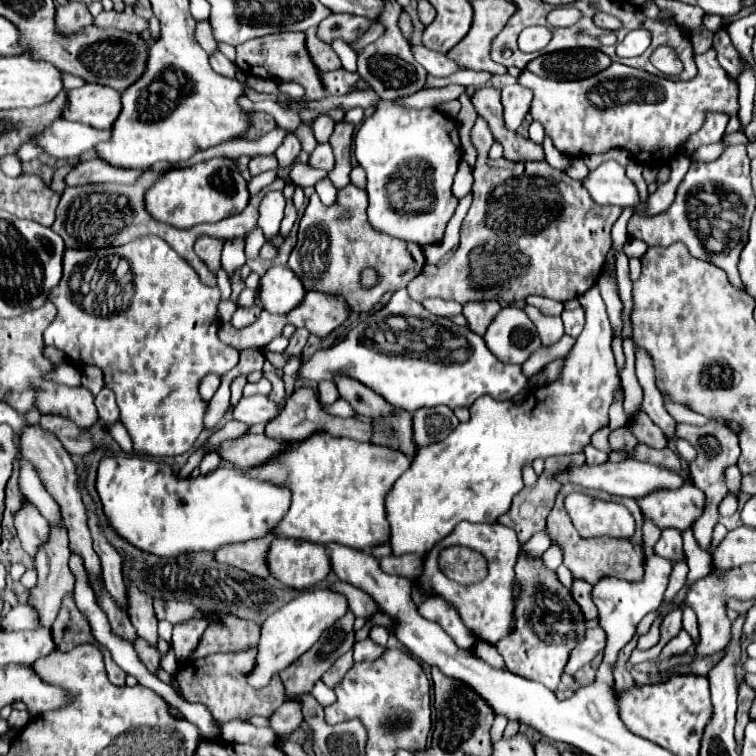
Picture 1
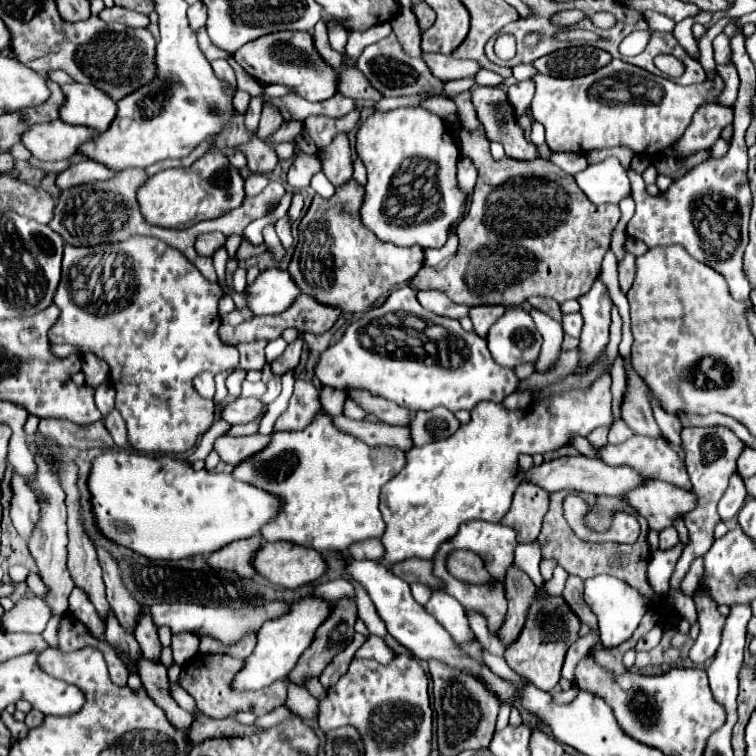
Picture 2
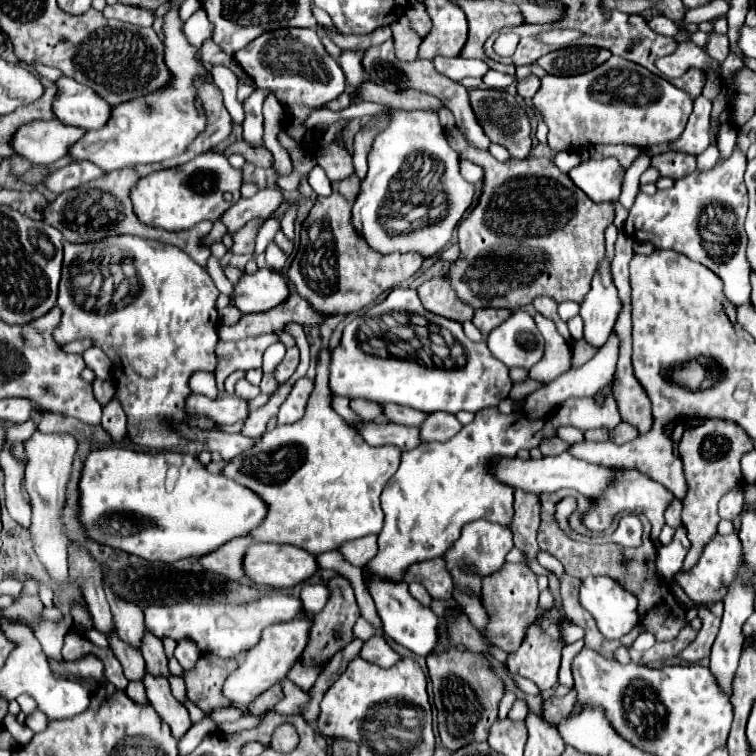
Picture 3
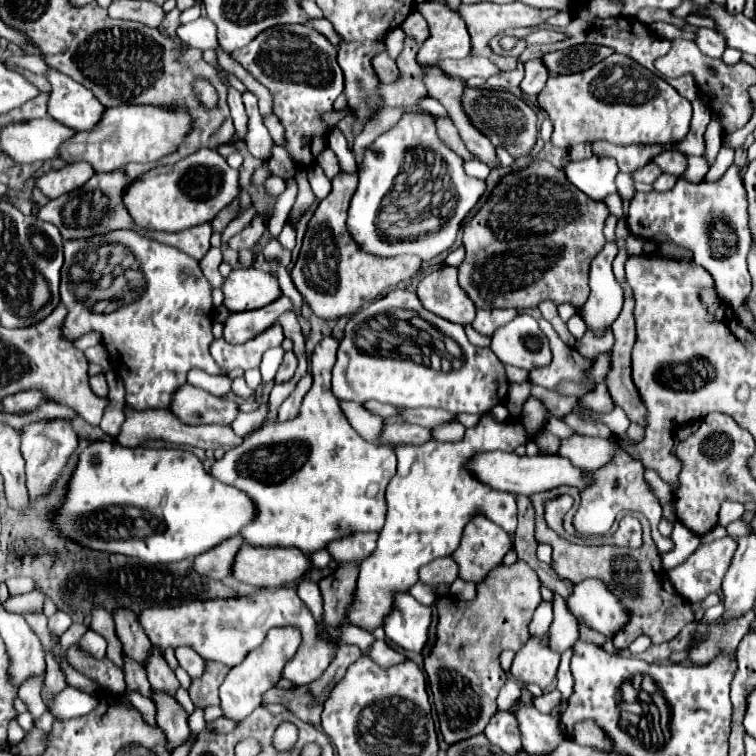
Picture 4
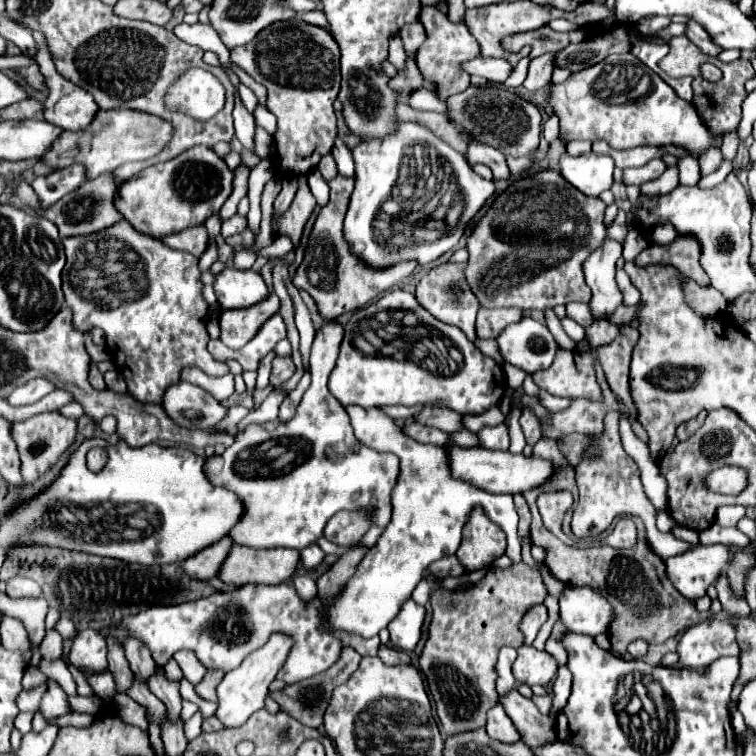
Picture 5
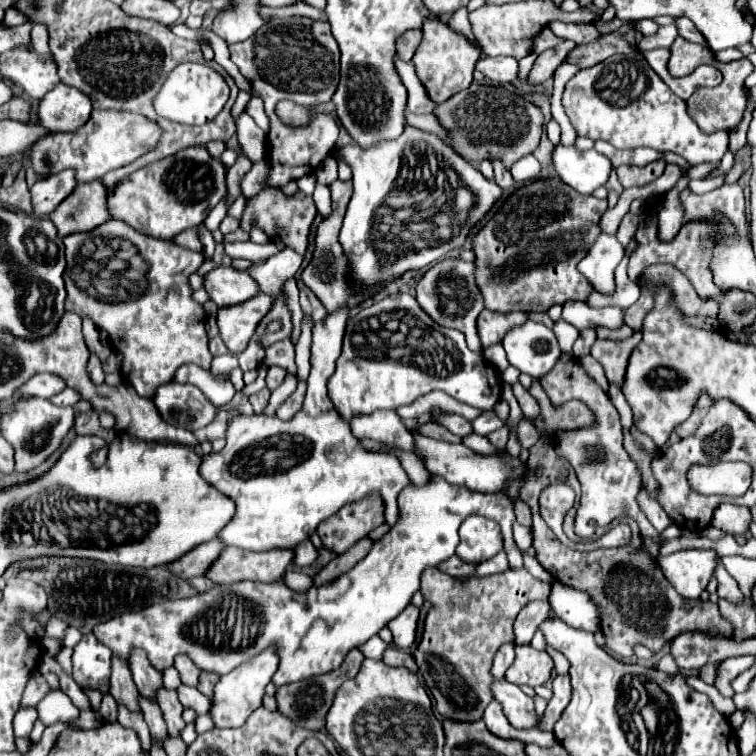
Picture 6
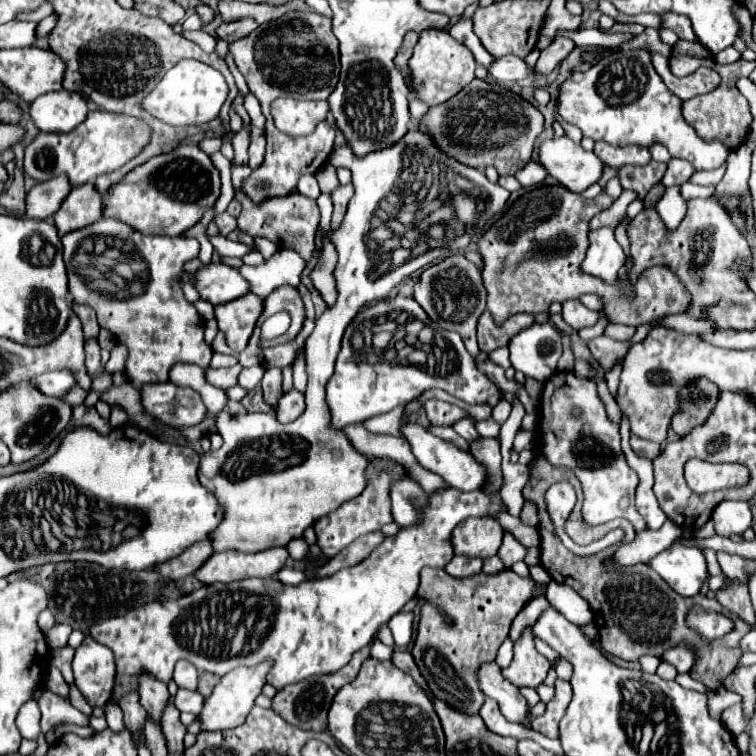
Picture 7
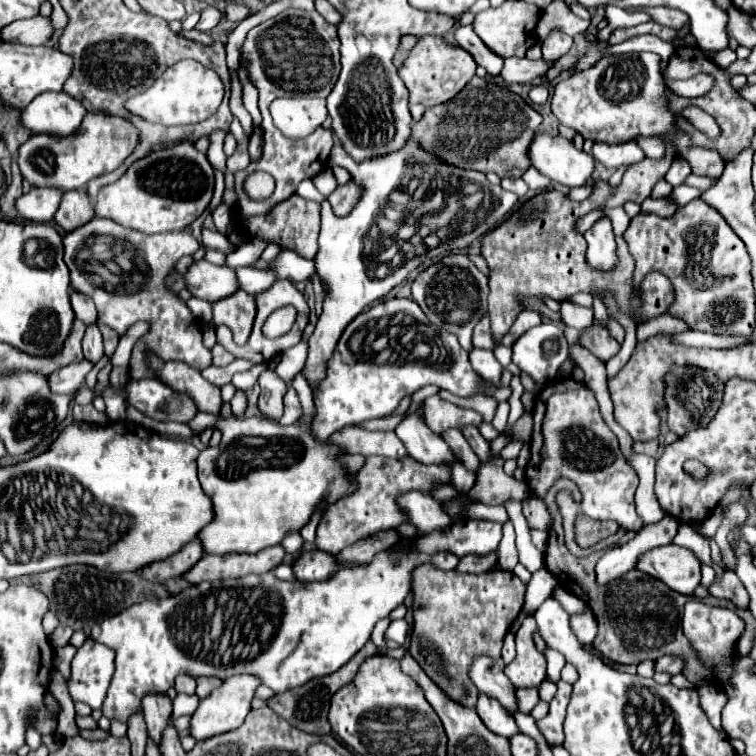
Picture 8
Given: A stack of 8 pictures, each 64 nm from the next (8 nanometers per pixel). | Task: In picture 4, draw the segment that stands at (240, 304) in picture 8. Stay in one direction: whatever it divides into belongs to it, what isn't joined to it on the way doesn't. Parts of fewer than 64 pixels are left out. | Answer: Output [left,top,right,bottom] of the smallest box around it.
[224,296,296,344]

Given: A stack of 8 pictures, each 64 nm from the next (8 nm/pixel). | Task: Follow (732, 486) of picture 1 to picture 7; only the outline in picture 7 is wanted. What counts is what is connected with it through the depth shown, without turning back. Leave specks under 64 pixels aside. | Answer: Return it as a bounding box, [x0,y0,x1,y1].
[712,500,752,536]

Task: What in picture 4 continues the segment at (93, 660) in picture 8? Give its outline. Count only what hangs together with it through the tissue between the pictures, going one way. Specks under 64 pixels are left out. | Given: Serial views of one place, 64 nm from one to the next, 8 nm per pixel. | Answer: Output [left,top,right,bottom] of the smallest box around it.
[78,630,106,658]

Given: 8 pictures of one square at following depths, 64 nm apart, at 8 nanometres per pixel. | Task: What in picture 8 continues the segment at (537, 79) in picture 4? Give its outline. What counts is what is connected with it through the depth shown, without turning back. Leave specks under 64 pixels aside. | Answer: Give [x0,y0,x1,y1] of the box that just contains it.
[542,30,572,62]

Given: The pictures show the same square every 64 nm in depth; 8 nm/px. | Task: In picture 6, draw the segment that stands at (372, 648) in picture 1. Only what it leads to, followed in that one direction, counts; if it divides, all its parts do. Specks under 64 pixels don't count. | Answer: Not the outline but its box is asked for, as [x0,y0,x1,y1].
[382,646,416,670]

